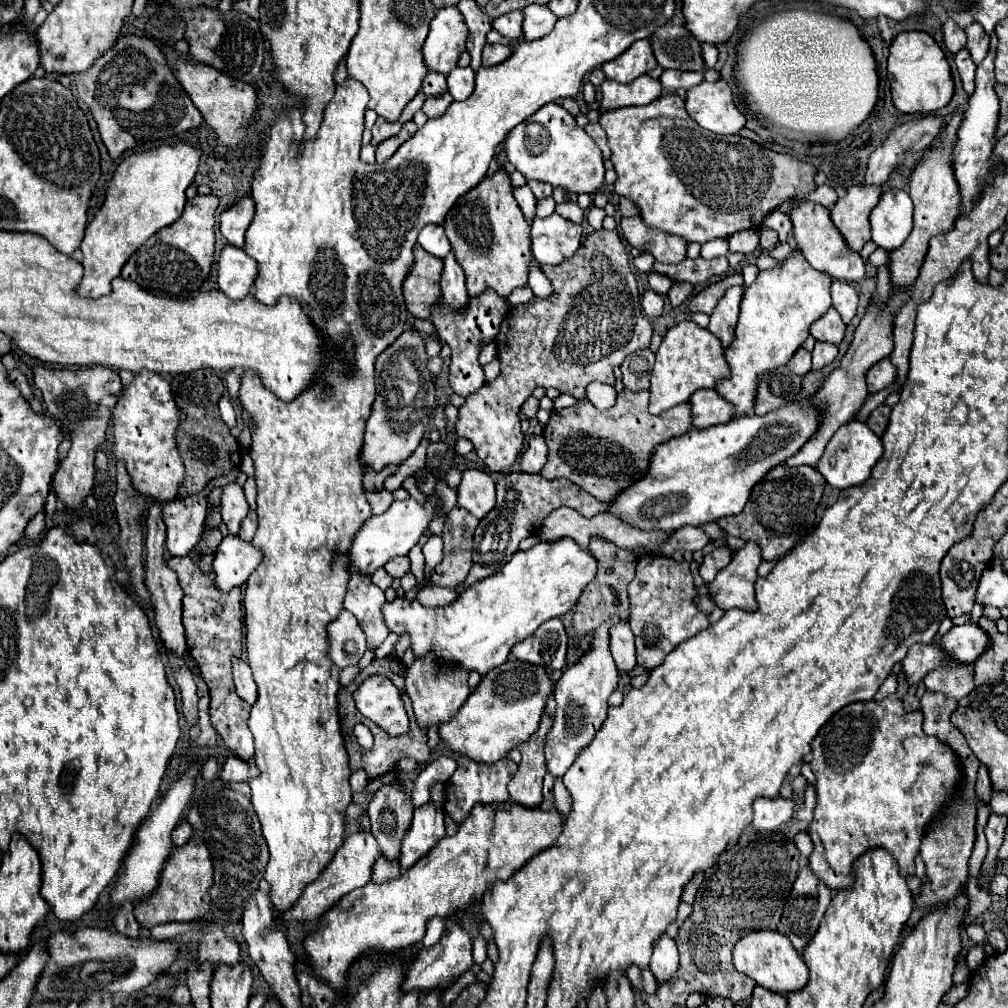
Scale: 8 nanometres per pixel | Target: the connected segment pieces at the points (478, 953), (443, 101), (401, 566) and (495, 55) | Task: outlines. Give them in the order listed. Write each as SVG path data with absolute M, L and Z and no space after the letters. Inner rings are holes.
M478 935L473 939L473 958L476 964L481 965L488 958L486 940Z
M440 93L440 95L426 97L422 111L424 111L428 117L440 117L440 115L446 113L446 109L448 109L448 105L450 105L452 101L454 101L454 99L452 99L450 93Z
M408 557L392 559L392 561L388 561L388 563L384 565L384 569L386 569L386 573L388 573L390 577L398 579L398 577L402 577L404 573L408 573L408 571L410 571L410 559L408 559Z
M486 43L484 47L484 53L482 53L482 65L484 67L492 67L492 65L498 65L502 63L504 59L508 59L512 53L512 47L510 45L490 45Z

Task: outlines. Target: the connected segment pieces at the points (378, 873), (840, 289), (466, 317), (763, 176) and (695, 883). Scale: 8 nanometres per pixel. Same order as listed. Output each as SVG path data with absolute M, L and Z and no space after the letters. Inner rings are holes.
M378 859L378 862L372 868L371 881L382 883L384 879L390 879L390 877L396 877L396 875L400 875L398 865L390 865L388 859Z
M832 281L830 293L832 293L832 307L840 313L844 323L850 323L858 307L858 293L854 291L854 287L846 281Z
M486 291L480 297L470 299L470 305L458 313L452 313L442 307L442 303L432 307L432 323L438 329L438 335L452 347L452 363L450 363L450 387L454 393L468 397L476 393L484 385L484 371L478 363L478 355L484 345L492 343L498 335L500 323L508 313L506 299L498 297L494 291Z
M676 93L672 95L664 95L648 105L642 105L642 107L620 107L620 109L612 109L612 111L606 111L600 115L600 125L602 129L606 131L608 135L608 145L612 149L612 163L614 163L614 169L616 169L616 183L614 183L614 191L620 195L620 197L626 197L630 201L634 201L640 209L640 217L644 219L644 223L652 229L660 229L664 233L670 233L670 235L678 235L682 239L686 239L688 243L690 241L696 241L696 243L706 243L710 239L716 239L716 237L730 237L738 231L760 231L762 229L762 221L768 213L772 213L774 209L780 207L780 203L788 201L788 199L804 199L806 195L810 195L814 189L816 189L816 183L814 183L814 175L816 175L816 167L814 165L808 165L804 161L798 161L794 159L792 155L780 155L780 153L774 153L770 149L764 149L760 147L758 143L750 141L750 139L744 139L740 135L714 135L712 131L706 131L702 129L684 109L684 99ZM692 195L704 195L706 197L706 205L702 205L702 201L698 201L698 197L692 197Z
M697 872L694 878L684 887L681 900L685 903L692 904L695 900L695 895L700 885L704 880L704 873Z

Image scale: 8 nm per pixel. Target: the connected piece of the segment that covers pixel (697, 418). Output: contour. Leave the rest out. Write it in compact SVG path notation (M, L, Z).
M700 389L690 397L692 427L706 429L712 425L728 423L734 417L734 409L714 389Z

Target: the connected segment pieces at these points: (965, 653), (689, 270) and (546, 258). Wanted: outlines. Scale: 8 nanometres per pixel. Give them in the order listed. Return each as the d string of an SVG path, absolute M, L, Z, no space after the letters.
M964 623L964 625L952 627L946 635L940 637L938 643L958 663L974 663L982 655L982 651L988 647L990 637L980 627Z
M718 257L712 260L688 259L688 261L680 261L680 263L656 263L654 271L668 275L674 281L686 281L692 285L700 285L706 283L714 277L724 275L729 269L729 262L725 257Z
M552 213L546 219L534 217L530 237L532 237L532 253L534 253L534 259L538 261L538 265L560 265L562 261L570 259L576 253L576 249L580 247L580 243L582 243L582 225L560 217L558 213Z

